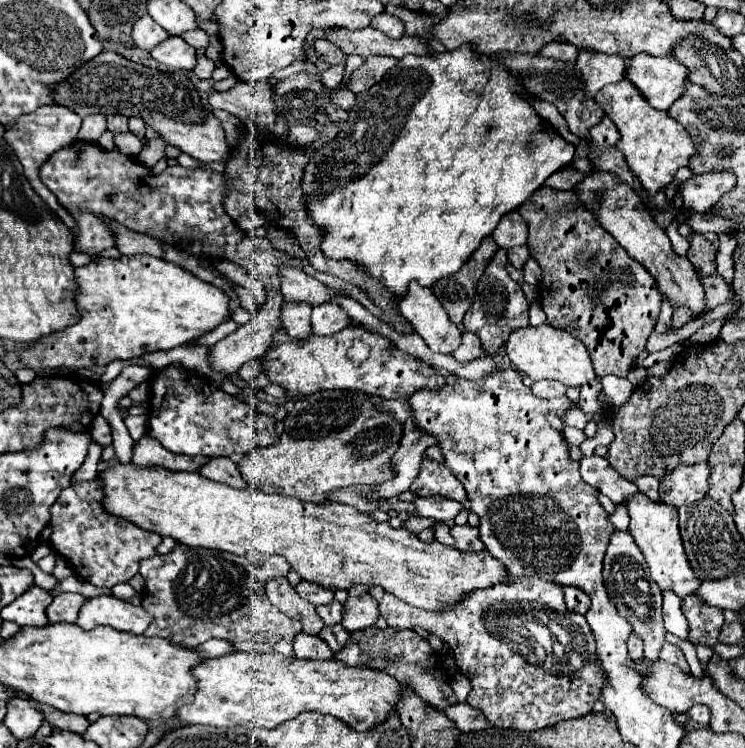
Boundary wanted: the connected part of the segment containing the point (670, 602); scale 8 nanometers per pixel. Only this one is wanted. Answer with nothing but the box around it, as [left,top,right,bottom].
[662,592,688,640]

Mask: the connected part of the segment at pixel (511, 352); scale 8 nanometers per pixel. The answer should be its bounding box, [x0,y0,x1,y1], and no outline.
[506,324,596,388]

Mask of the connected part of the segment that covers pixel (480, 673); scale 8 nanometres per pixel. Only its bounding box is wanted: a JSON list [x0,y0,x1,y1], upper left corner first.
[380,578,606,732]

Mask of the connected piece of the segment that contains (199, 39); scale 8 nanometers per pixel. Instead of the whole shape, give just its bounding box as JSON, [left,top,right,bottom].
[182,28,208,50]

